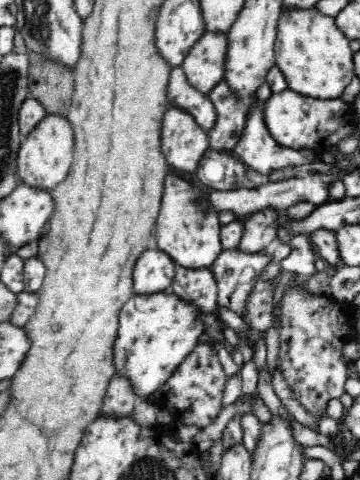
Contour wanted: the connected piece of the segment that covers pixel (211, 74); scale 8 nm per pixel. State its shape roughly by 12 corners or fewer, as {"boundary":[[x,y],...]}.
{"boundary":[[205,29],[181,65],[209,94],[225,76],[228,33]]}

